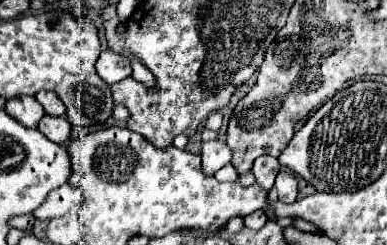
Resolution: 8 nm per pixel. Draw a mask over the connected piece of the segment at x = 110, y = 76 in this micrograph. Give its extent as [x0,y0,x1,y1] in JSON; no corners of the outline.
[96,49,132,85]

